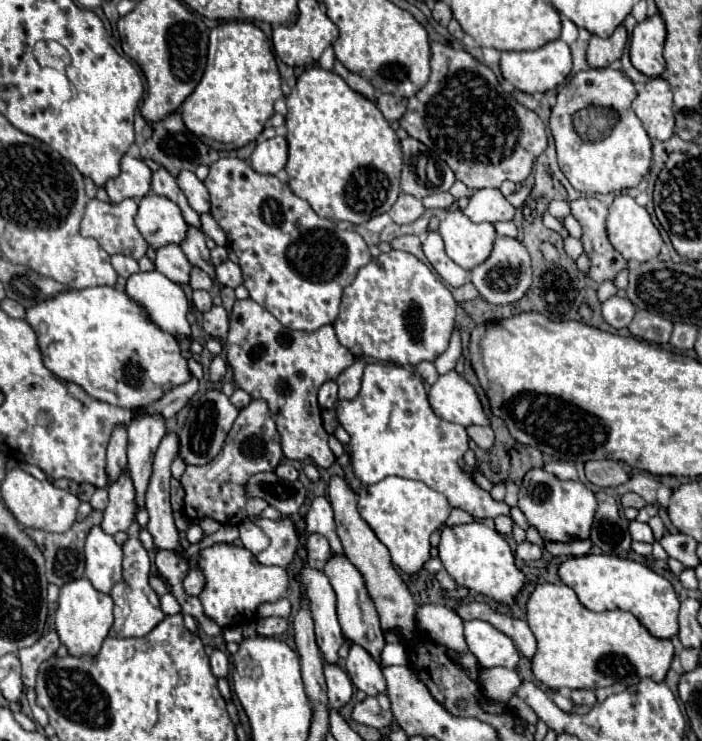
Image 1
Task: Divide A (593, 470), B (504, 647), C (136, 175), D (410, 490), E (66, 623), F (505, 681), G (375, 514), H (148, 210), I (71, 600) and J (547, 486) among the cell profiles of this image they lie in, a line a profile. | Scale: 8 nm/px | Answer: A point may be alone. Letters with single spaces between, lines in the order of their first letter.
A
B
C
D G
E I
F
H
J

